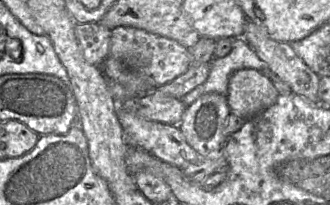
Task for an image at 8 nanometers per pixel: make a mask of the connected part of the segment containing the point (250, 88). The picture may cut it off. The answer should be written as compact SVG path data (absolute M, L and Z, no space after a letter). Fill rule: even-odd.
M245 68L235 71L226 93L231 112L251 118L272 106L279 93L267 73Z

